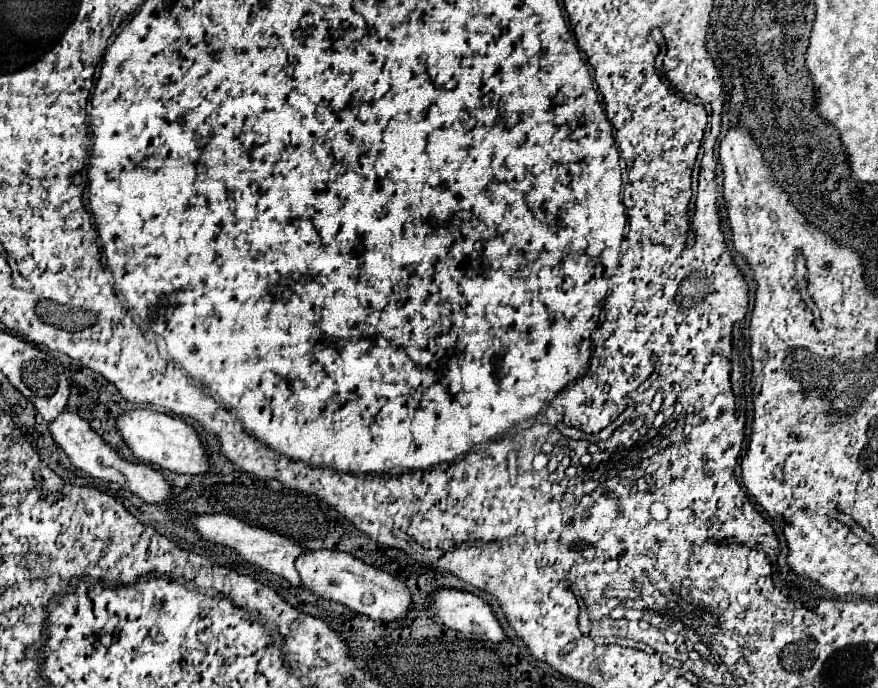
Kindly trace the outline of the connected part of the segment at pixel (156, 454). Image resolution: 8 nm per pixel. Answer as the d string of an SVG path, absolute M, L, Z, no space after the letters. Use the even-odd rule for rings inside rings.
M135 408L125 414L119 414L115 424L117 424L119 436L129 446L133 456L145 464L179 472L179 474L201 474L209 470L207 450L201 448L199 436L189 424L185 424L185 420L173 418L149 408Z

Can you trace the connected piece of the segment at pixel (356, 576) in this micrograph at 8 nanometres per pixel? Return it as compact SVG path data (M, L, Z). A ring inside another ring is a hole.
M307 550L295 560L295 568L301 576L301 588L325 600L335 600L363 616L375 620L397 620L405 618L407 612L413 608L411 594L397 576L381 572L361 562L353 554L339 550Z

